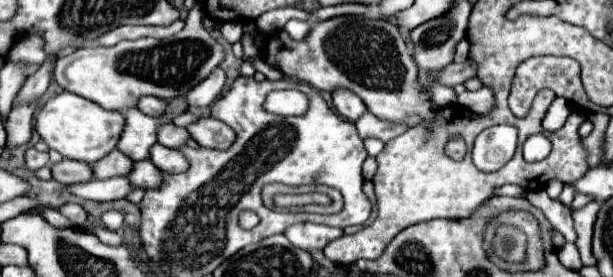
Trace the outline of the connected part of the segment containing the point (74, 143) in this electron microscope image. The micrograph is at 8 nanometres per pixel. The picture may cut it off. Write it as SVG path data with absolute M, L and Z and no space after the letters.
M63 91L43 105L35 119L35 131L49 145L49 149L59 151L65 159L85 161L91 165L115 149L123 123L125 123L123 113L107 111L89 99Z

